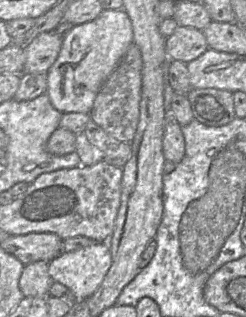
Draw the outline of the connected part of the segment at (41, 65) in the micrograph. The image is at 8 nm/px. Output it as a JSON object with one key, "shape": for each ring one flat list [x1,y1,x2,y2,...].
{"shape":[[52,30,40,34,32,42,26,44,23,73,47,73,59,55,62,42,63,36]]}

